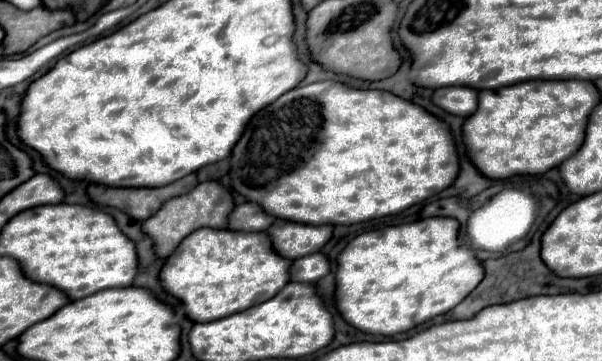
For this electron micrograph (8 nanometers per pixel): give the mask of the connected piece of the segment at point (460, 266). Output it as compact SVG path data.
M431 217L357 235L337 257L335 305L341 317L367 335L393 337L453 309L479 285L485 275L481 263L473 255L473 249L459 243L457 231L459 223L455 219Z

